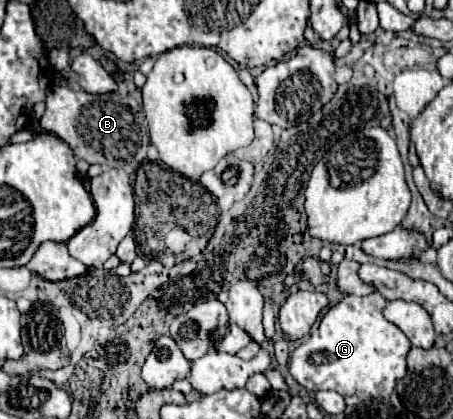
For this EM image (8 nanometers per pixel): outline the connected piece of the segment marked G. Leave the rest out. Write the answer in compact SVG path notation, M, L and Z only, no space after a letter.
M377 291L365 297L345 295L337 305L333 305L329 313L321 319L317 335L311 335L305 343L301 343L295 351L291 351L289 371L295 377L295 381L303 385L307 391L331 389L345 397L359 395L361 399L389 397L397 381L407 375L407 353L411 349L411 343L397 325L393 325L391 321L383 317L385 305L387 305L387 299Z

